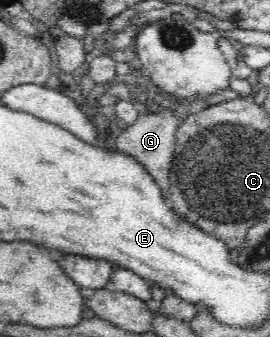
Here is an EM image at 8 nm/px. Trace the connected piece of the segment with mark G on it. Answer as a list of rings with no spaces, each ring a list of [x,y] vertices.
[[[163,108],[160,111],[140,115],[138,120],[125,128],[118,136],[118,142],[112,142],[113,149],[126,156],[131,156],[145,170],[160,188],[162,197],[170,196],[169,179],[172,162],[174,160],[174,150],[176,145],[176,132],[183,123],[183,119],[176,116],[174,108]]]

